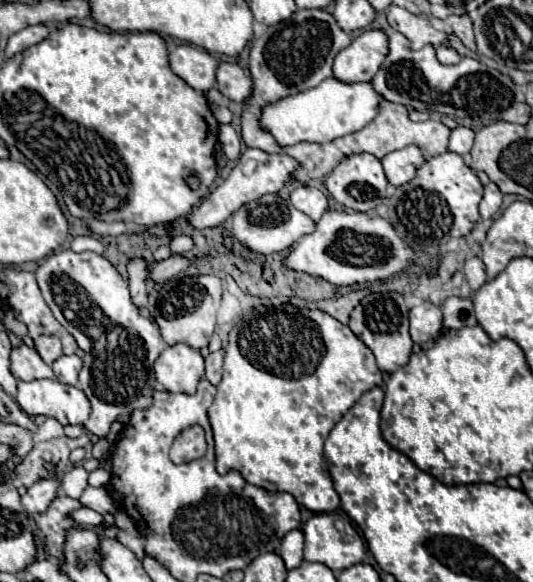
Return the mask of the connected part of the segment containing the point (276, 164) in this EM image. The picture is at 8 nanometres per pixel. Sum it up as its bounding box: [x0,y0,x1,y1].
[186,149,296,229]

